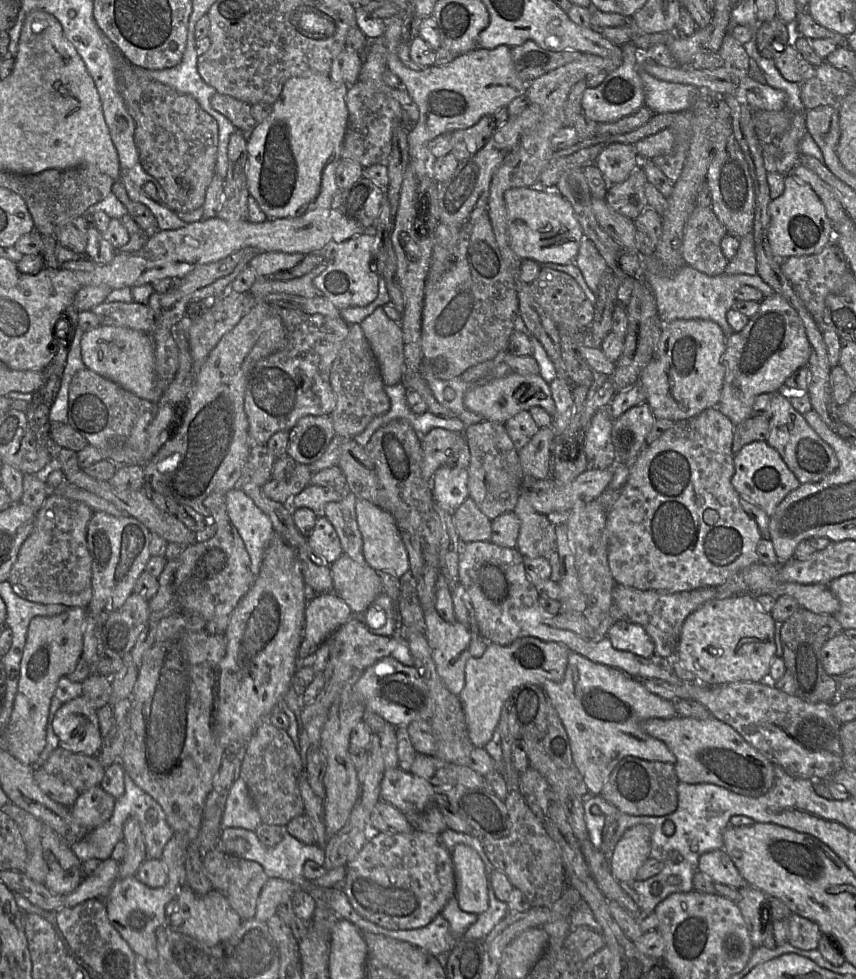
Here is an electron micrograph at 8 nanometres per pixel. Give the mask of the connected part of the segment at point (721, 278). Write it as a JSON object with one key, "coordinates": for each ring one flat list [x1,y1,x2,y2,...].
{"coordinates":[[654,256,644,259,644,274,642,280,652,290,657,305,659,318,663,324,674,320,705,319,716,322,726,337,734,331,727,322,727,312,733,307,735,292,743,285,749,285,760,290,764,297,771,296,775,291,760,277,754,274,726,274,725,272,710,276,689,265,684,264,672,275,662,273,662,267]]}

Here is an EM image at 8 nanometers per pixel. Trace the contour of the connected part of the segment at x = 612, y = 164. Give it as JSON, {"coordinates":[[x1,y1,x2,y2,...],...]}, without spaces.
{"coordinates":[[613,142,600,152,595,165,609,184,617,184,639,166,639,157,634,144]]}

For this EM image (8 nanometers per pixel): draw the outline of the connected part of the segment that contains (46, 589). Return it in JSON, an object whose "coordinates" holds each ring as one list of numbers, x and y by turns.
{"coordinates":[[53,491,36,512,34,527,20,547,8,581,20,597,41,604,87,608,92,598,92,567,87,527,94,511]]}

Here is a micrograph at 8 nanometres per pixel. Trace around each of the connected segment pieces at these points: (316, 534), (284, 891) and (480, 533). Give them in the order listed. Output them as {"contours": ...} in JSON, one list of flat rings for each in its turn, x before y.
{"contours":[[[318,516,311,534,307,537,312,552,328,565,342,554,340,539,332,523,325,516]],[[269,878,264,884,258,898,255,918,267,923,268,919,277,914,277,907,285,897,304,889,301,886,281,878]],[[470,497,453,513,453,523,462,543,490,541,492,521]]]}

